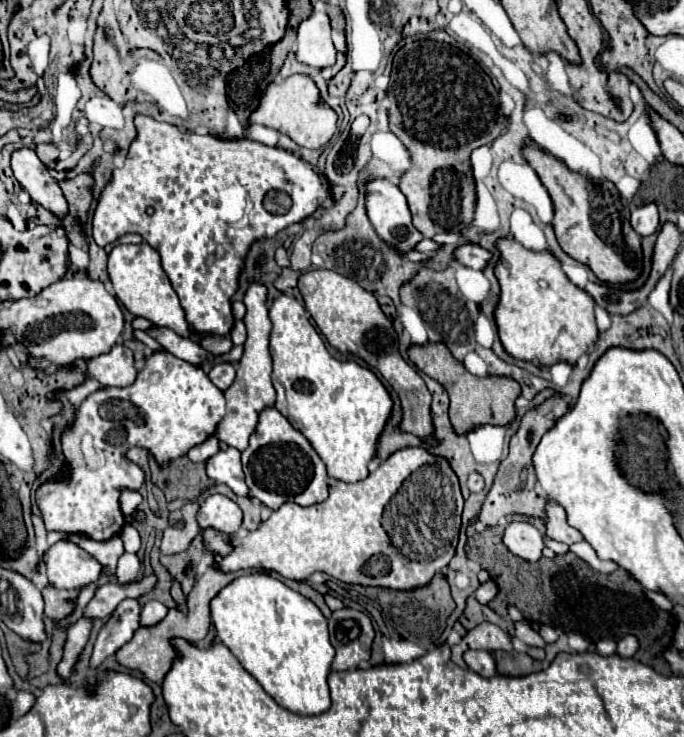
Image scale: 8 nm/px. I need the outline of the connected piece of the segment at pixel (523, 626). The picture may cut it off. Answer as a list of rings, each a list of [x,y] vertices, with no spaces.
[[[515,623],[515,637],[521,639],[523,643],[527,643],[529,647],[545,647],[545,641],[541,639],[541,635],[529,625],[529,623]]]

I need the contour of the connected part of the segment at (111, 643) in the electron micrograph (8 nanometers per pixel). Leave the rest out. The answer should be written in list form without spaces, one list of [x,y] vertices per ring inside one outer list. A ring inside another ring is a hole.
[[[125,599],[117,605],[111,619],[99,631],[95,651],[91,657],[91,669],[97,669],[105,657],[113,655],[127,641],[131,641],[135,629],[139,629],[139,613],[141,607],[135,599]]]

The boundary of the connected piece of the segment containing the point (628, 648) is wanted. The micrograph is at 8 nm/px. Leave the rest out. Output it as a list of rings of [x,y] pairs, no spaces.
[[[627,635],[627,637],[623,637],[623,639],[617,643],[616,653],[619,657],[633,657],[635,651],[637,651],[637,647],[639,647],[637,639],[635,639],[633,635]]]

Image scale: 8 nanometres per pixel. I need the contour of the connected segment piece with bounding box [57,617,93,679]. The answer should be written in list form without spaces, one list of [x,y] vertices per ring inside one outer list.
[[[81,617],[75,625],[71,625],[69,637],[67,637],[67,645],[65,645],[65,655],[63,655],[63,661],[61,661],[59,667],[57,667],[57,671],[59,671],[59,675],[61,675],[63,679],[69,677],[71,667],[73,667],[77,655],[79,655],[81,649],[85,647],[85,643],[87,643],[87,639],[89,639],[91,625],[93,625],[93,621],[91,621],[91,619],[83,619],[83,617]]]

